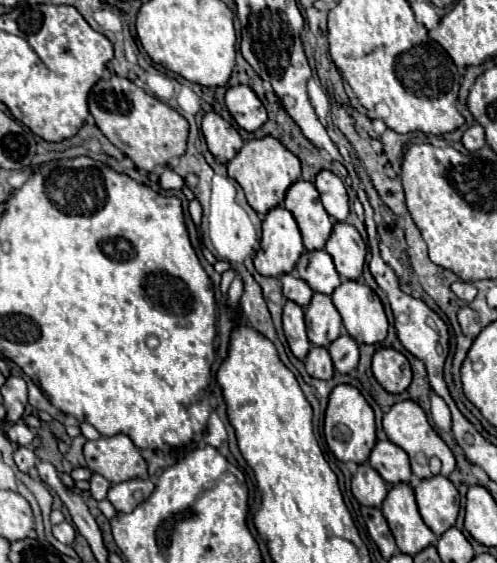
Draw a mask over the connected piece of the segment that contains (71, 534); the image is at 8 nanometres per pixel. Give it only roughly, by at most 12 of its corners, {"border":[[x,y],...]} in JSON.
{"border":[[63,521],[53,525],[53,535],[61,543],[71,545],[75,527]]}

